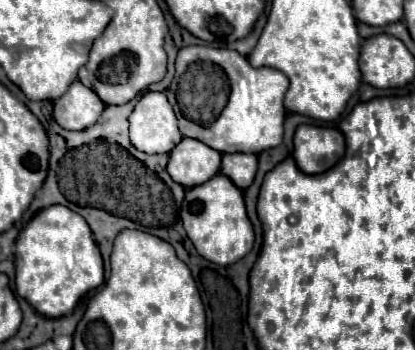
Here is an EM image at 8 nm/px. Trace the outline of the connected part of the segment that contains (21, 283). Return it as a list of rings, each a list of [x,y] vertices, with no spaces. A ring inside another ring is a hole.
[[[66,206],[40,210],[16,240],[16,292],[40,314],[60,318],[70,314],[78,300],[104,282],[104,264],[86,220]]]

